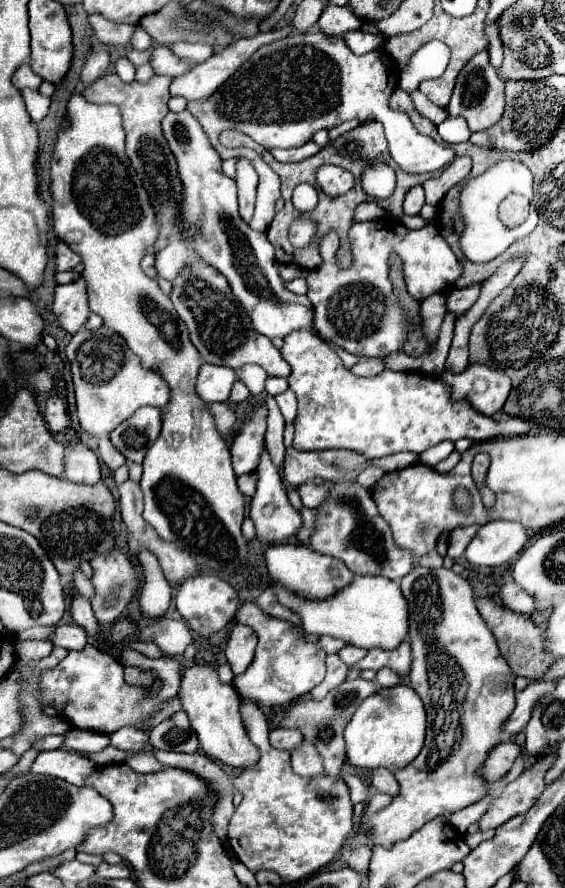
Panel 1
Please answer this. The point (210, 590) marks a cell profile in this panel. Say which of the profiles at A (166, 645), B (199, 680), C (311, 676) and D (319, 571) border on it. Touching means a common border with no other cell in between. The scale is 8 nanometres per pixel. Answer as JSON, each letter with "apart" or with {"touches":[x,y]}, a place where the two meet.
{"A":{"touches":[189,628]},"B":"apart","C":{"touches":[237,611]},"D":"apart"}

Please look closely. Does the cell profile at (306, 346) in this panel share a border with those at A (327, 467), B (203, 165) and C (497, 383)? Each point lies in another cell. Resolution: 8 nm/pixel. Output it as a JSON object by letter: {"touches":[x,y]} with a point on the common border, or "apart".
{"A":{"touches":[337,448]},"B":{"touches":[298,329]},"C":{"touches":[461,400]}}

